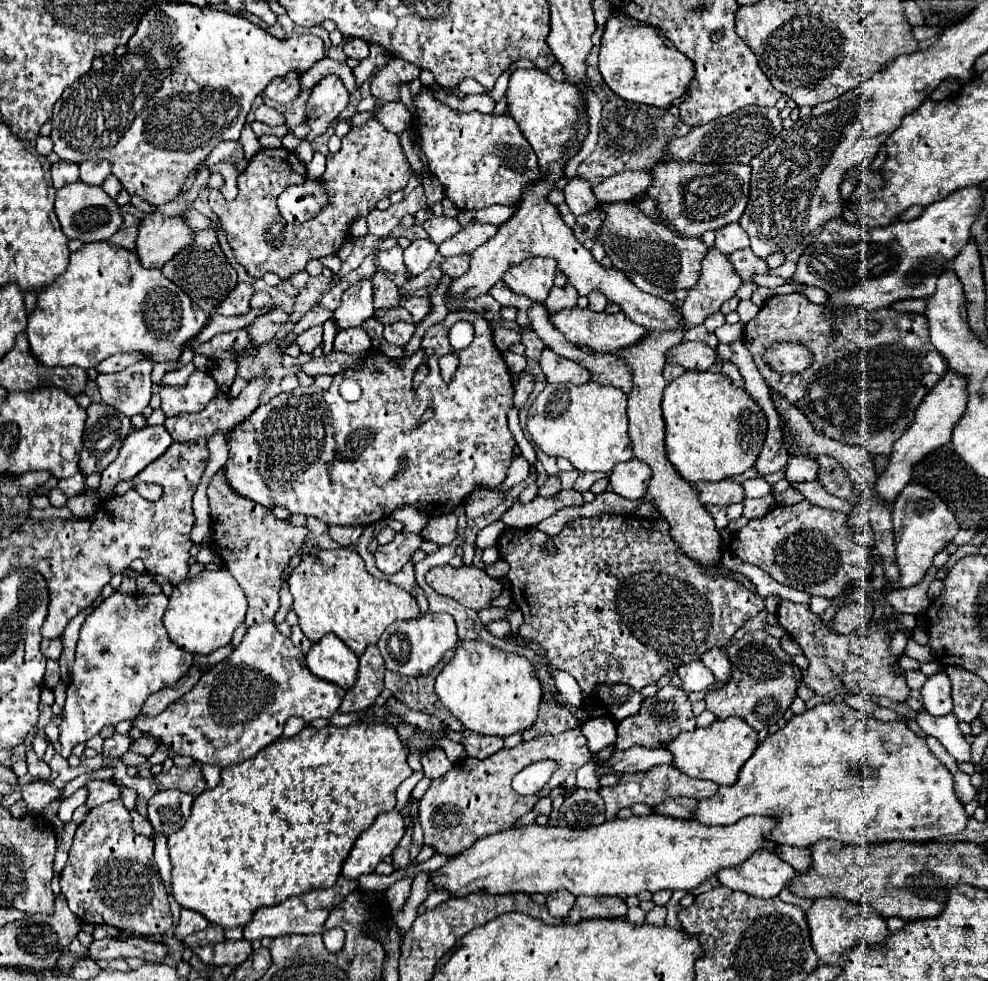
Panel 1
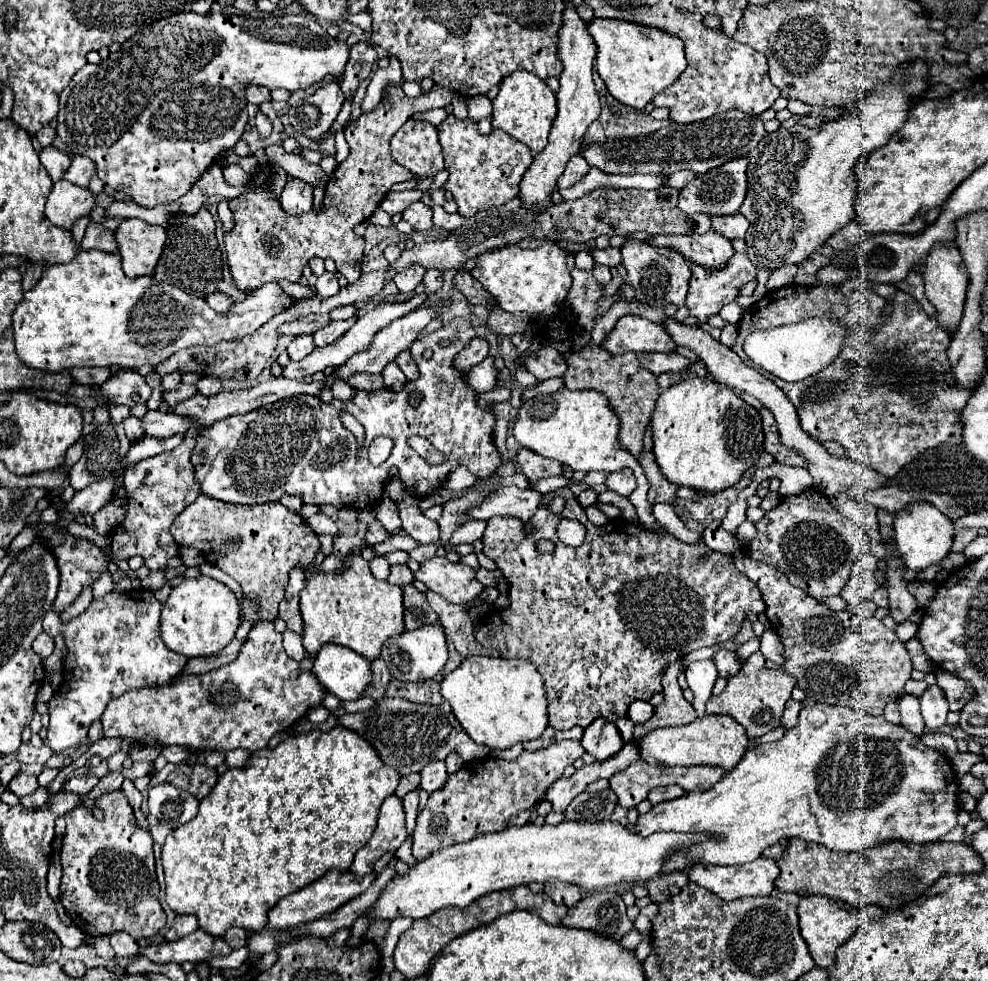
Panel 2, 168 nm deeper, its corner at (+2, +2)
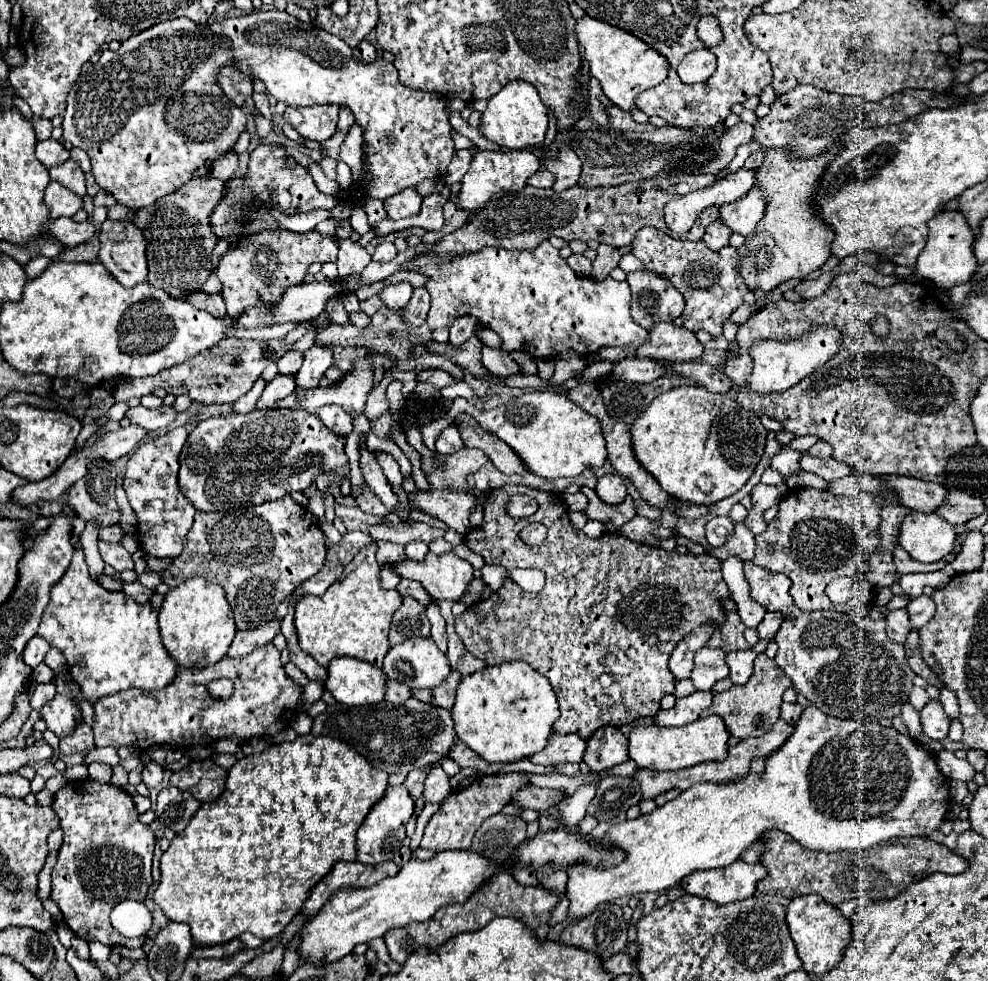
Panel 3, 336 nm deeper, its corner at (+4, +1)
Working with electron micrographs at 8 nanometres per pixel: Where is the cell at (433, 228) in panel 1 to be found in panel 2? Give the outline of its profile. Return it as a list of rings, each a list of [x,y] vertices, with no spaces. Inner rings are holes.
[[[421,201],[411,203],[405,211],[401,211],[401,217],[403,217],[415,231],[429,231],[429,229],[433,229],[433,223],[431,223],[433,211],[431,211],[425,203],[421,203]]]

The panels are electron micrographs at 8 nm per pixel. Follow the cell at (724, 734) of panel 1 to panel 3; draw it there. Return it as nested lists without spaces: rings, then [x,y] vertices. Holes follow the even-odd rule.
[[[719,716],[699,718],[691,724],[679,726],[679,728],[665,728],[665,726],[637,726],[629,734],[629,758],[637,762],[639,768],[651,768],[651,770],[679,770],[687,766],[695,766],[701,762],[711,760],[725,760],[727,758],[727,742],[729,732]]]

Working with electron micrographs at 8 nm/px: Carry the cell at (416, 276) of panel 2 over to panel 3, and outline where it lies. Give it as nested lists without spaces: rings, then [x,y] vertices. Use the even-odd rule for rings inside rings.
[[[397,282],[389,284],[379,292],[379,298],[389,306],[389,308],[405,308],[409,298],[413,294],[413,286],[407,282]]]

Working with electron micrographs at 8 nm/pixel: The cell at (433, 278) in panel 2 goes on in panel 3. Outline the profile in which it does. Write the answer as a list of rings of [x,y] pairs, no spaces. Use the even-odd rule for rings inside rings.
[[[419,286],[413,290],[413,296],[409,300],[409,304],[405,306],[405,320],[411,328],[417,328],[419,324],[423,324],[427,320],[427,312],[429,312],[429,294],[425,286]]]

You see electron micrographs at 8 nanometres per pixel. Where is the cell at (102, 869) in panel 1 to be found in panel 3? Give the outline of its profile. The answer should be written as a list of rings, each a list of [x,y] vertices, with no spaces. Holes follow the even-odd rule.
[[[85,780],[79,784],[67,784],[55,796],[53,810],[61,818],[59,826],[65,836],[63,836],[63,846],[57,856],[57,864],[53,868],[51,900],[55,900],[57,906],[61,908],[67,926],[75,932],[75,936],[87,942],[97,940],[107,946],[121,944],[127,948],[141,948],[145,942],[145,936],[125,938],[119,932],[115,932],[115,928],[109,922],[109,914],[119,902],[123,900],[143,902],[151,886],[151,858],[153,858],[153,848],[155,848],[155,836],[149,830],[149,826],[143,826],[137,820],[139,812],[135,810],[133,798],[123,788]]]

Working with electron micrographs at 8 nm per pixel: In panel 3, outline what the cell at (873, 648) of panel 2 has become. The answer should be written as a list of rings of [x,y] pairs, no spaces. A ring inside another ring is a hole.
[[[751,560],[743,566],[745,578],[751,588],[751,598],[757,600],[767,612],[781,612],[783,624],[775,636],[775,642],[779,646],[775,664],[785,672],[787,678],[791,678],[793,688],[803,694],[813,706],[819,706],[823,712],[839,716],[839,718],[855,718],[855,720],[889,720],[901,712],[901,706],[907,702],[907,692],[913,686],[915,672],[907,664],[905,648],[901,644],[895,644],[885,634],[885,622],[873,622],[869,620],[869,636],[863,638],[861,626],[865,626],[861,620],[857,620],[851,614],[835,612],[835,610],[801,610],[793,604],[793,598],[789,594],[791,580],[785,574],[769,572],[767,568],[761,568],[753,564]]]

